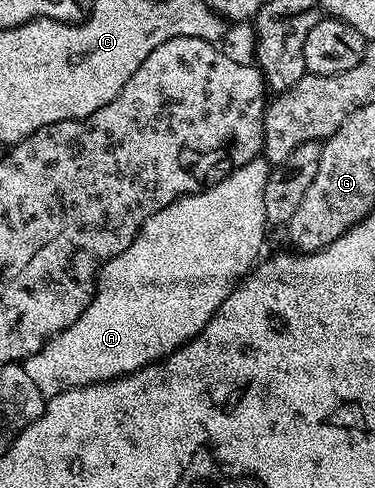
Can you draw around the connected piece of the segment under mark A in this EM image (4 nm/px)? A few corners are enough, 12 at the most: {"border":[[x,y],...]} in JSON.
{"border":[[255,157],[150,215],[22,362],[47,399],[197,337],[261,260]]}

